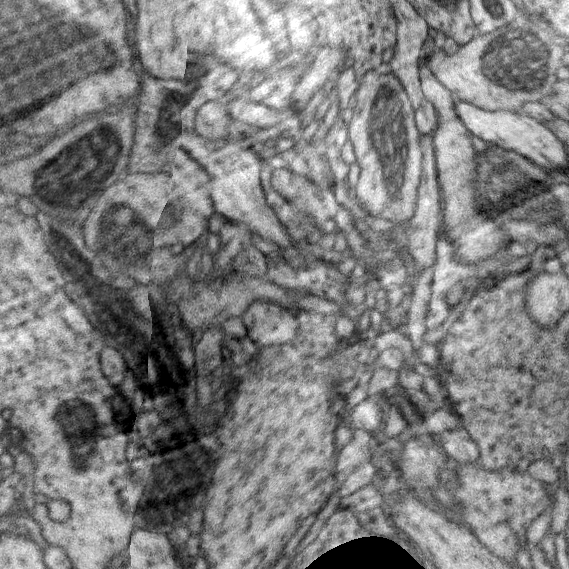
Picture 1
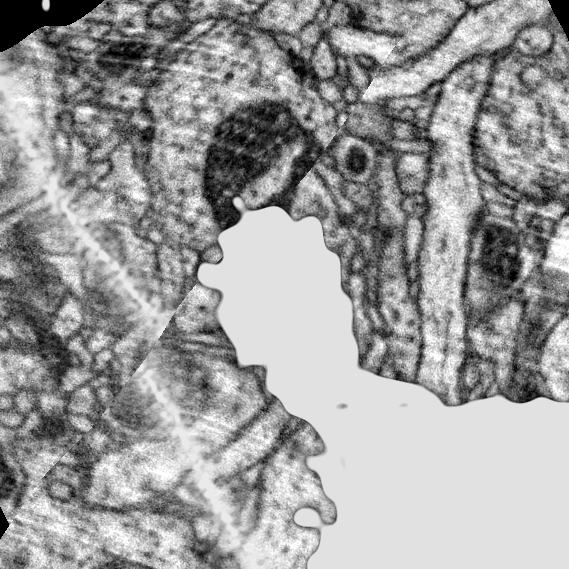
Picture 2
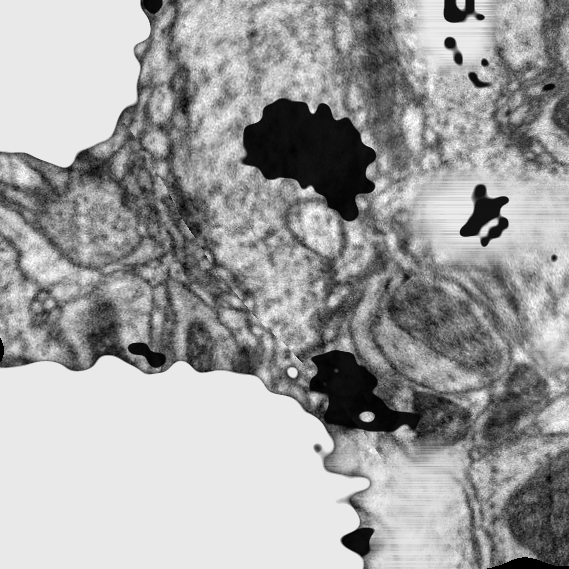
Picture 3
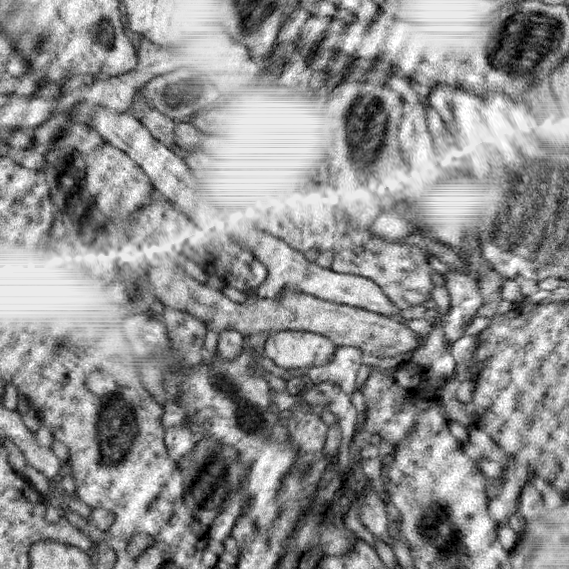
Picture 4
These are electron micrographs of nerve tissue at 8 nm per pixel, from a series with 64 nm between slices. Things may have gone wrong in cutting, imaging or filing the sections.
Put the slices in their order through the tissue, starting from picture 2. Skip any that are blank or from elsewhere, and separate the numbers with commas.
2, 3, 1, 4

